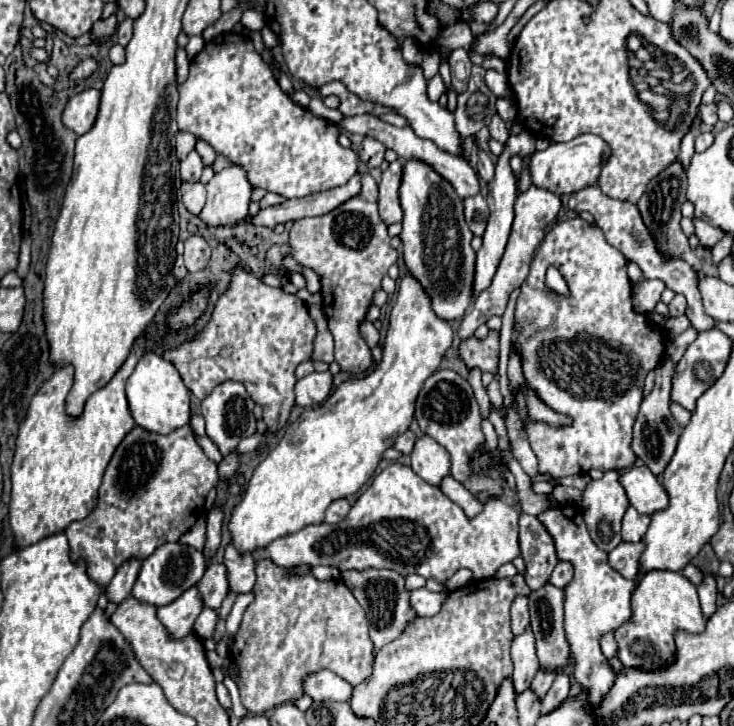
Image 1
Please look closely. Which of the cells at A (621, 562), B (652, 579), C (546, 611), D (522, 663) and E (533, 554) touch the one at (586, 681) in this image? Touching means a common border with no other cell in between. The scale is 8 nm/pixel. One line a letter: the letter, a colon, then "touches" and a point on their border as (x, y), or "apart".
A: touches (617, 571)
B: touches (630, 608)
C: touches (563, 623)
D: apart
E: touches (551, 536)

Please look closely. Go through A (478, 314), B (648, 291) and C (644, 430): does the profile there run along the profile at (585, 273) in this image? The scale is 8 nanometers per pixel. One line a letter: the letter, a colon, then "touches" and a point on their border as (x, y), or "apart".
A: touches (535, 253)
B: touches (633, 305)
C: touches (632, 429)

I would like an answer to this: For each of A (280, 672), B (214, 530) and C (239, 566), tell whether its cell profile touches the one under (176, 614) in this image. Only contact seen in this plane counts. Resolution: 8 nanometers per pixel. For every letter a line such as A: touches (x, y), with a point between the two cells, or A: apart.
A: apart
B: apart
C: apart

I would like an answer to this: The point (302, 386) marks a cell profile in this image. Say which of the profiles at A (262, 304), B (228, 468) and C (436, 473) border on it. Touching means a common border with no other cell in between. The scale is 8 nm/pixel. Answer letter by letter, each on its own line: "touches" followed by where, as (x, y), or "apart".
A: touches (293, 392)
B: apart
C: apart

